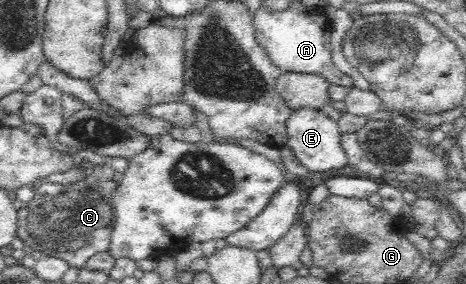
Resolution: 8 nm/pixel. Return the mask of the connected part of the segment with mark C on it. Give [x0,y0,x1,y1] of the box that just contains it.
[17,179,114,268]

